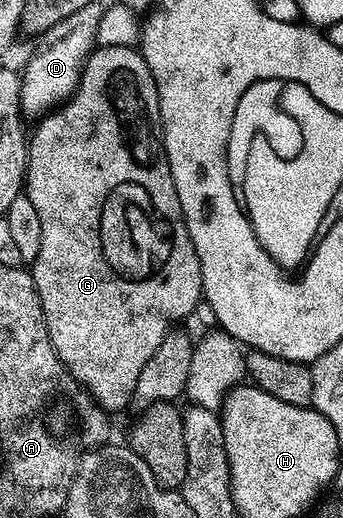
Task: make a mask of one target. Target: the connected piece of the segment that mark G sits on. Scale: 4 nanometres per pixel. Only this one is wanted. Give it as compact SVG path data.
M102 46L93 51L89 55L88 61L85 62L85 71L81 74L81 82L74 90L72 98L64 103L63 108L56 112L50 113L34 132L33 136L27 142L27 165L25 168L25 184L24 193L29 194L29 202L33 205L33 210L37 213L37 226L41 229L41 239L37 242L37 259L31 265L31 273L33 275L33 286L39 292L39 300L43 304L43 316L47 324L47 332L51 336L51 344L55 348L57 358L66 368L69 369L69 375L77 381L78 386L89 394L89 397L106 412L114 412L113 410L121 410L128 402L134 401L133 393L135 392L135 383L139 381L139 372L143 372L143 368L147 365L147 360L151 360L151 356L155 356L155 348L159 348L159 344L163 344L163 336L169 332L171 324L177 324L181 318L181 314L189 314L200 303L203 298L201 289L201 261L195 252L195 244L189 235L189 229L185 223L185 217L181 211L179 204L179 196L175 192L175 180L171 176L171 168L169 161L165 155L165 144L161 136L161 113L159 112L159 92L155 80L151 76L151 72L147 68L145 58L132 46Z

